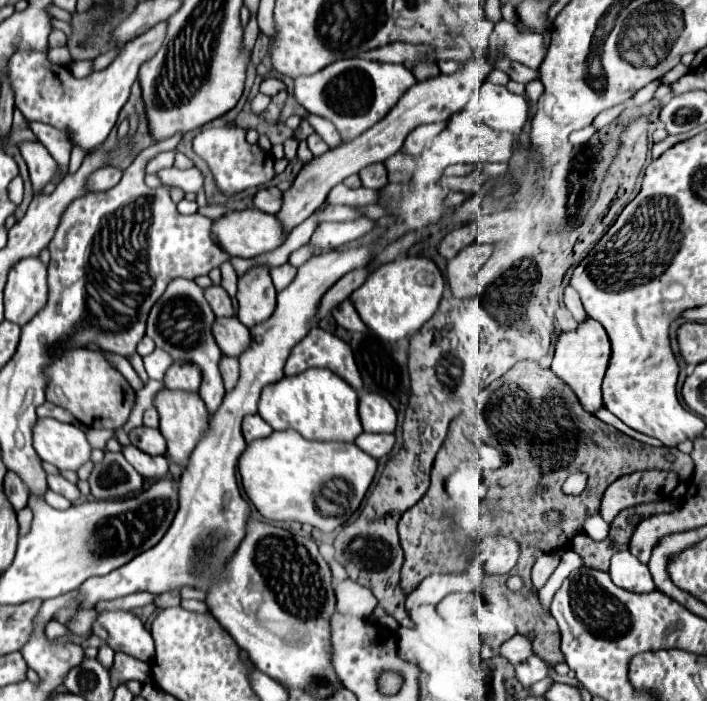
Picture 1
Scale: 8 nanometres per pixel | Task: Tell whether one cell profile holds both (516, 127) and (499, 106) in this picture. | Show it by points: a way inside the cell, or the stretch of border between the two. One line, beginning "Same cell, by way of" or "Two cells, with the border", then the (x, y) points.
Same cell, by way of (507, 116)

